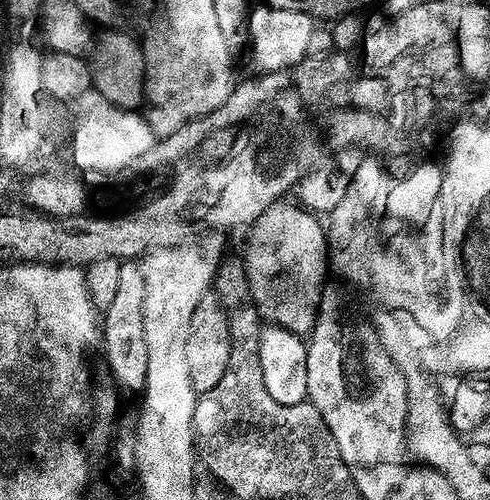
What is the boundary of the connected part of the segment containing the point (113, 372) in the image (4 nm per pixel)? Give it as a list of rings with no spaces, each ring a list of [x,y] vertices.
[[[136,261],[121,262],[119,288],[111,305],[103,312],[99,342],[105,345],[105,362],[114,383],[122,391],[142,391],[147,380],[147,336],[143,336],[143,274]]]

